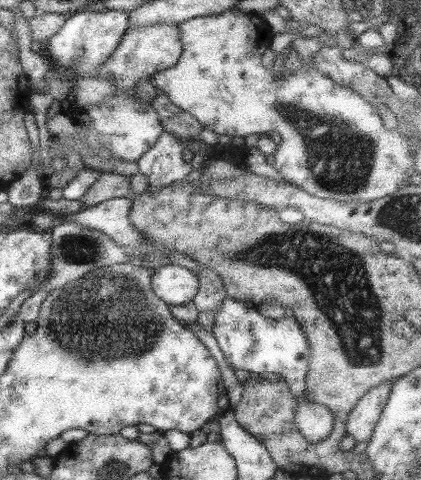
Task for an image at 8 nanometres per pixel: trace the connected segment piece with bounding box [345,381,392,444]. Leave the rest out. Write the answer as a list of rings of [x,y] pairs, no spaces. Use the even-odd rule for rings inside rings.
[[[385,381],[369,388],[349,411],[346,418],[346,435],[351,436],[355,444],[369,440],[389,396],[391,385],[391,381]]]

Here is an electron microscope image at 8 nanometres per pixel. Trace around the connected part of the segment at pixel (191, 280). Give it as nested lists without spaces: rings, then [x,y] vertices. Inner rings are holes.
[[[173,264],[156,268],[150,277],[151,293],[171,306],[191,301],[196,294],[197,286],[193,272]]]

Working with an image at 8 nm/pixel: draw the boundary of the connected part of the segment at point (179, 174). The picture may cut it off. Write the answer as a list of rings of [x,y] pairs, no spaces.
[[[161,131],[161,135],[157,137],[157,141],[151,145],[148,152],[145,152],[139,160],[137,160],[136,166],[138,167],[138,173],[147,178],[147,191],[151,195],[155,195],[155,192],[159,192],[168,185],[171,185],[175,181],[185,180],[185,176],[190,173],[191,164],[187,160],[187,151],[185,146],[173,135],[167,131]]]

